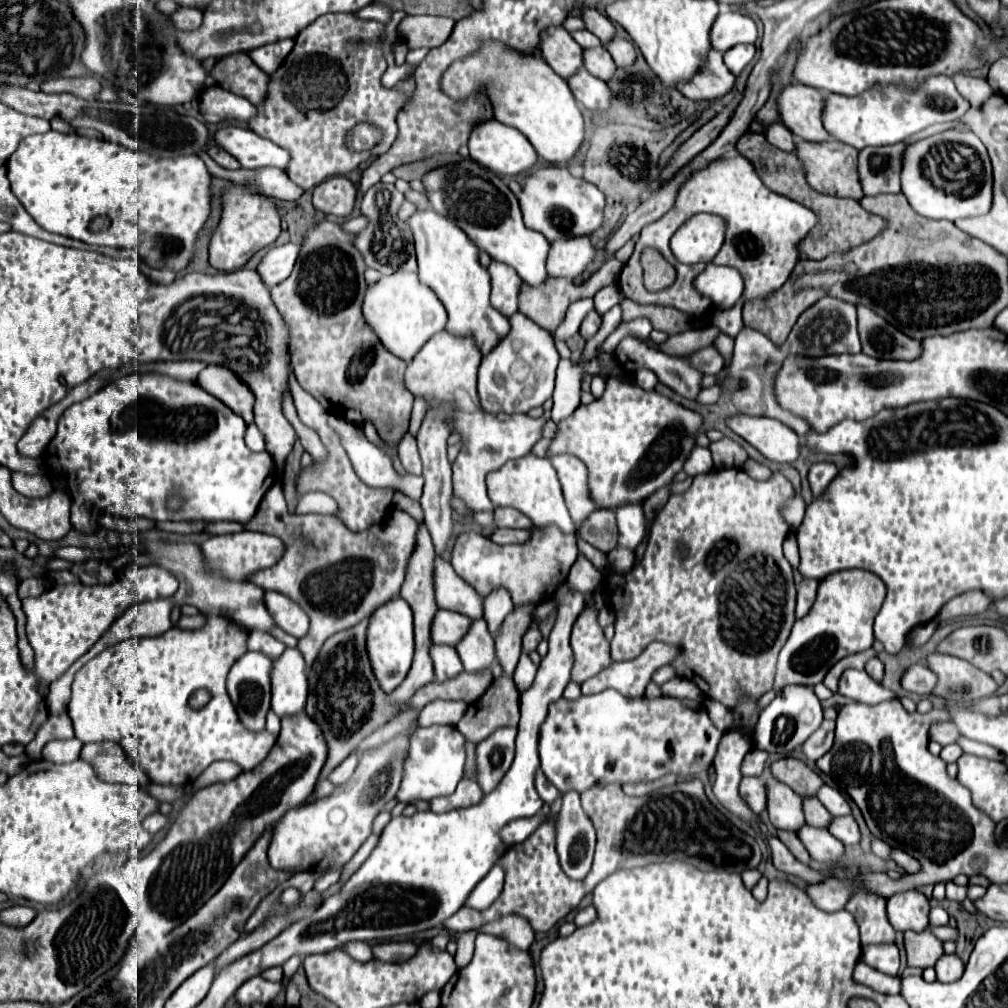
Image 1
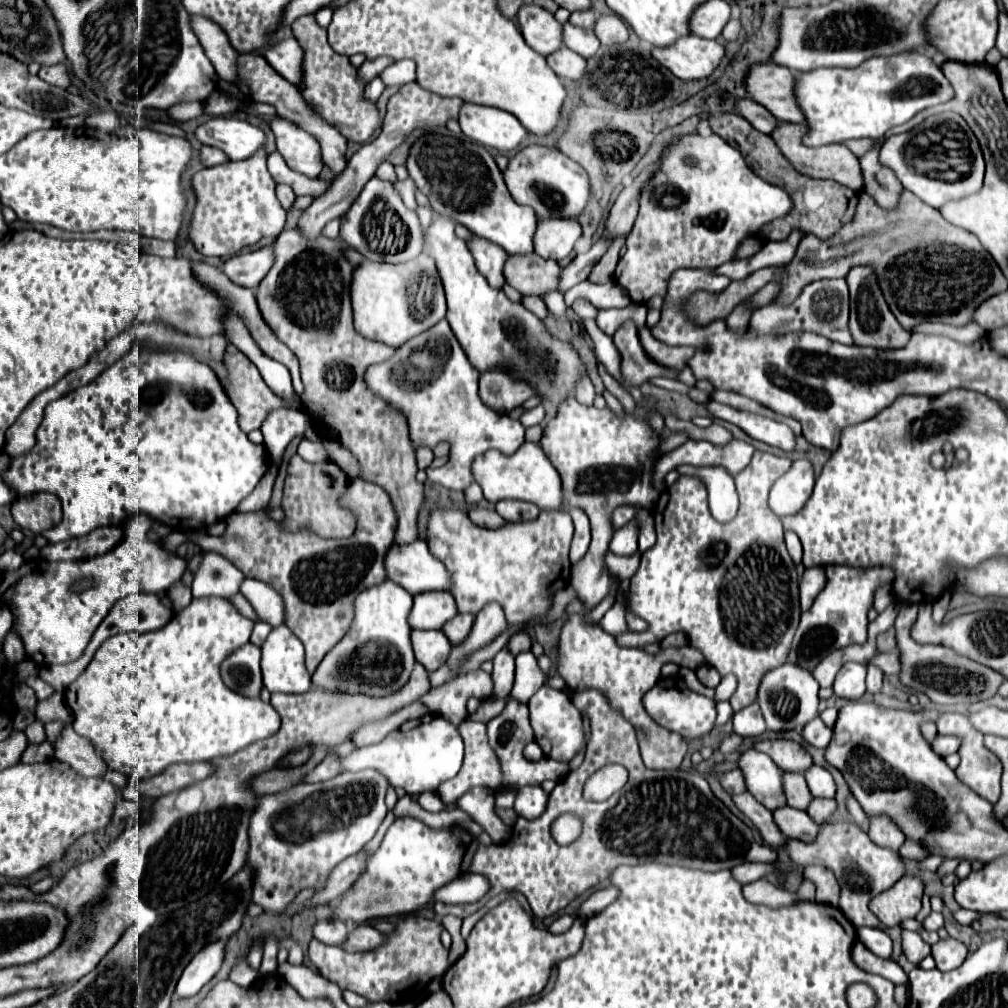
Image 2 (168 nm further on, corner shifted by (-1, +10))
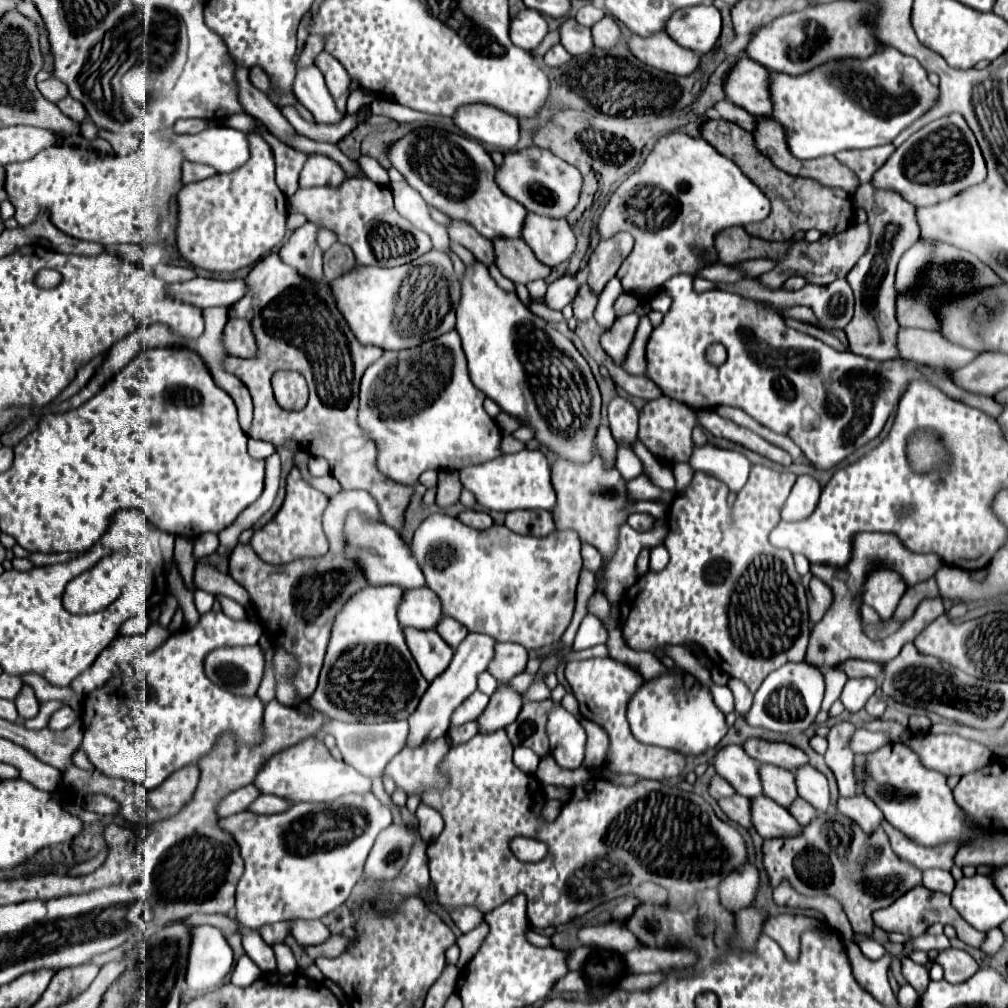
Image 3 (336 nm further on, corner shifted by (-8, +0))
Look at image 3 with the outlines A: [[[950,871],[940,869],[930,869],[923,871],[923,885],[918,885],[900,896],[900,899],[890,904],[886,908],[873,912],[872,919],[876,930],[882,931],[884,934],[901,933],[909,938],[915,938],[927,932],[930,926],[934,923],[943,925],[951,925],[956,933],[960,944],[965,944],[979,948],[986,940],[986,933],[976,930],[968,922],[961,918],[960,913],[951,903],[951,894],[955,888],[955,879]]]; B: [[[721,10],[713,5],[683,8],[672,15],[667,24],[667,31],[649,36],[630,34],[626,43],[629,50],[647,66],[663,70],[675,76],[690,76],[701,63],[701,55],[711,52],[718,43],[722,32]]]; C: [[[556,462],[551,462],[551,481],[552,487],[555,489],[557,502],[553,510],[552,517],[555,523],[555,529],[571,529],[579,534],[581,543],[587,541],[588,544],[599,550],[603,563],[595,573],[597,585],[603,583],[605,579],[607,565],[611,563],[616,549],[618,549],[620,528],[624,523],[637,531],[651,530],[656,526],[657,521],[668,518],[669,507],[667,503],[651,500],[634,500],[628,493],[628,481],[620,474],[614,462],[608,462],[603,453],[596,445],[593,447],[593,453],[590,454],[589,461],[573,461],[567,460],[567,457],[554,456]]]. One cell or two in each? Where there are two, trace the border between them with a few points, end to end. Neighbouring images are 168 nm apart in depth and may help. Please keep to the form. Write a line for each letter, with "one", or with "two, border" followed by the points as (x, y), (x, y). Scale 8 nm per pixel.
A: two, border (923, 885), (936, 891), (949, 896)
B: two, border (665, 33), (681, 45), (696, 51), (700, 55)
C: two, border (657, 520), (648, 513), (633, 512), (626, 519), (627, 522)

